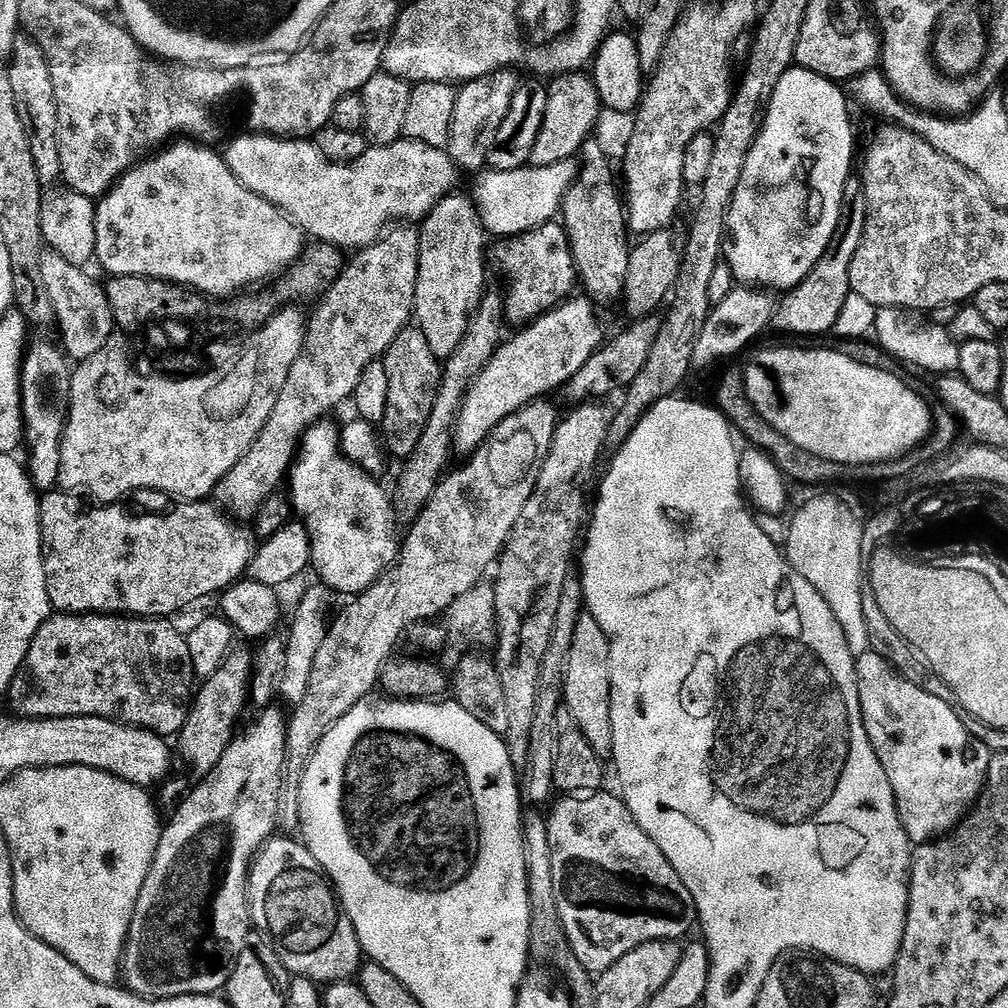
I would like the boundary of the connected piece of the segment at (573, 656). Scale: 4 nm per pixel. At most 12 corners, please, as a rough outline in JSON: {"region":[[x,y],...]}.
{"region":[[582,614],[562,704],[601,754],[614,746],[610,641]]}

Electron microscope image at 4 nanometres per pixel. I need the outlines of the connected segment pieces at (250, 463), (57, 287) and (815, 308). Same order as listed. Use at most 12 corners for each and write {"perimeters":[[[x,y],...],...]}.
{"perimeters":[[[420,228],[347,261],[254,446],[220,483],[233,517],[281,487],[304,435],[409,327]],[[45,251],[52,299],[63,351],[79,362],[114,334],[101,281]],[[846,178],[824,257],[775,309],[774,328],[824,336],[838,322],[866,230],[864,181]]]}

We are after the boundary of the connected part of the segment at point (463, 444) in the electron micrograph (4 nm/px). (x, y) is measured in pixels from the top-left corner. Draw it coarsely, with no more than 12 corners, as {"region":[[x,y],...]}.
{"region":[[573,295],[536,317],[472,383],[455,447],[563,389],[605,343]]}

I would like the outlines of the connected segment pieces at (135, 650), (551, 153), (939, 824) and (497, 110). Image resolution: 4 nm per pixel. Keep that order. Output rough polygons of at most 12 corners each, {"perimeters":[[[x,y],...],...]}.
{"perimeters":[[[53,614],[17,717],[165,738],[198,677],[168,618]],[[588,74],[547,85],[528,164],[563,165],[595,133],[602,109]],[[877,652],[862,722],[913,845],[975,808],[994,754]],[[500,69],[457,91],[446,149],[485,171],[520,85]]]}

